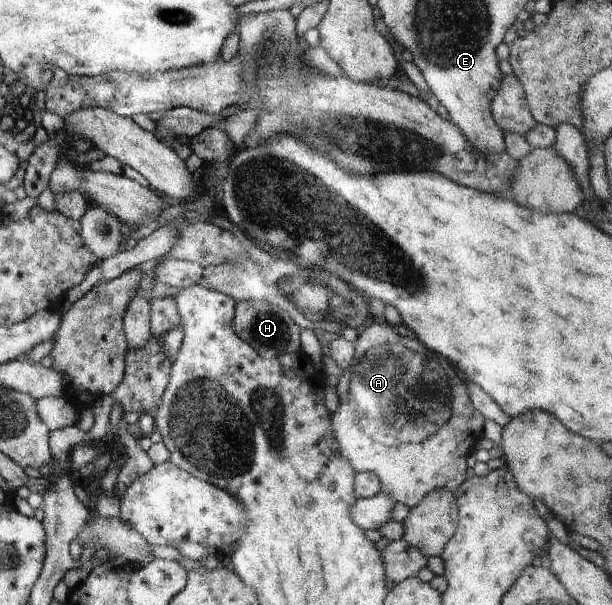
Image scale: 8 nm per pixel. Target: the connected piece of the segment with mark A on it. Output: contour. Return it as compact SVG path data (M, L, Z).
M371 319L359 332L351 364L335 381L334 389L338 393L339 406L330 415L332 439L339 455L350 464L355 473L374 474L380 480L382 493L393 502L401 502L409 508L416 507L434 490L446 489L451 493L459 490L467 480L467 458L477 450L478 443L483 438L485 423L484 416L472 405L467 380L463 375L459 375L447 359L425 349L415 337L401 337L396 334L393 326Z

